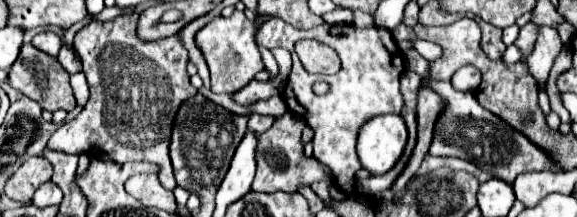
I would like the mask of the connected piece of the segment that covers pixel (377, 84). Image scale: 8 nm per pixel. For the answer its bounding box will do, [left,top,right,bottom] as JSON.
[258,16,404,196]

